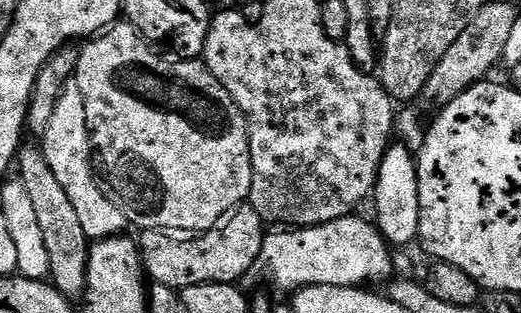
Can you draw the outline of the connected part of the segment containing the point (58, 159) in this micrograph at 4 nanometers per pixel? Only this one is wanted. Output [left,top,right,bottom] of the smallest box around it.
[41,82,128,241]

